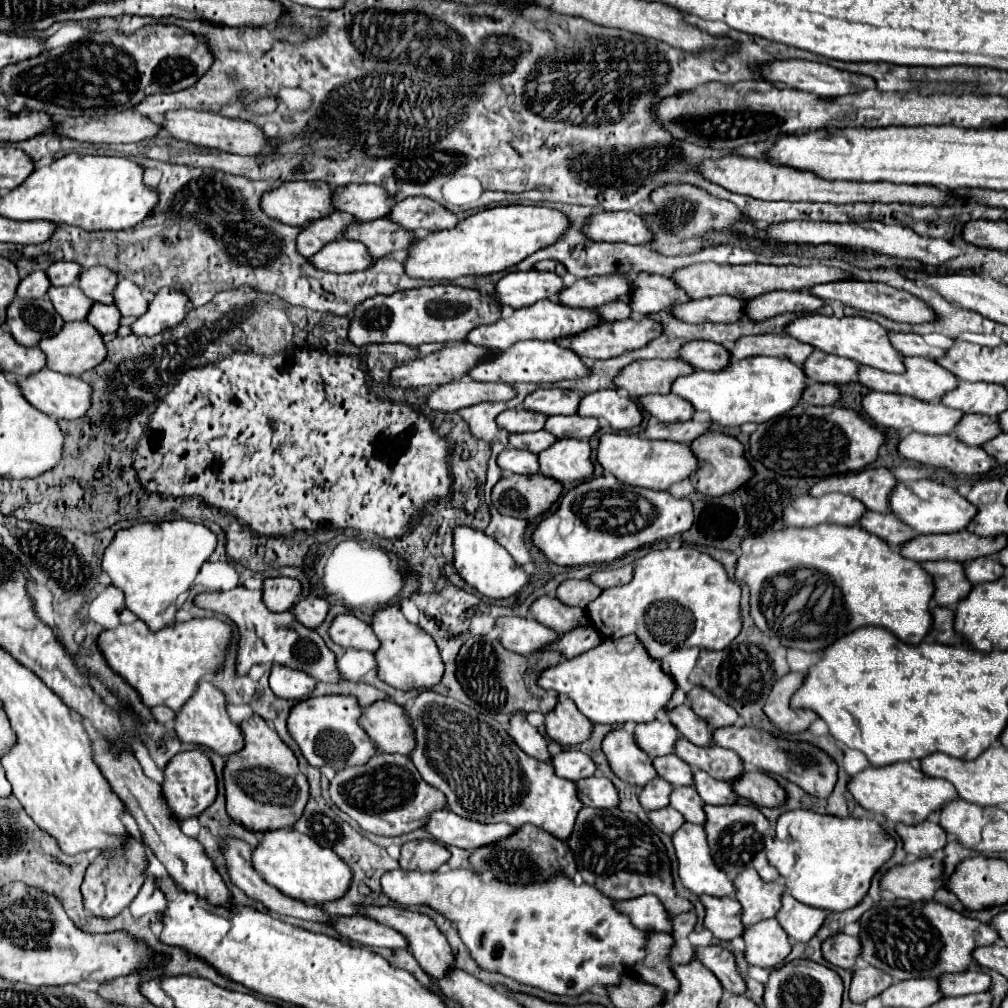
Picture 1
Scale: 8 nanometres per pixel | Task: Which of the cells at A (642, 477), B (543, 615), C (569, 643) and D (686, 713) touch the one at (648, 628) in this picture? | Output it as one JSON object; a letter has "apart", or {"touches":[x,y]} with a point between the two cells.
{"A":"apart","B":{"touches":[588,617]},"C":{"touches":[597,630]},"D":"apart"}

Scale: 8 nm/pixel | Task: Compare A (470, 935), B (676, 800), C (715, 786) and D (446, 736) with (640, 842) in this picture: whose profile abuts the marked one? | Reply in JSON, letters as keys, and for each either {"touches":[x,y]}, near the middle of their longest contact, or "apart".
{"A":{"touches":[600,890]},"B":"apart","C":"apart","D":{"touches":[575,823]}}

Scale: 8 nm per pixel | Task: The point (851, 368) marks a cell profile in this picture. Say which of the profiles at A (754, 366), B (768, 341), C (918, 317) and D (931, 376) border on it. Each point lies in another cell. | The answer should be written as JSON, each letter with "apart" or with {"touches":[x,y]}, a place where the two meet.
{"A":{"touches":[805,374]},"B":{"touches":[808,357]},"C":"apart","D":{"touches":[857,372]}}

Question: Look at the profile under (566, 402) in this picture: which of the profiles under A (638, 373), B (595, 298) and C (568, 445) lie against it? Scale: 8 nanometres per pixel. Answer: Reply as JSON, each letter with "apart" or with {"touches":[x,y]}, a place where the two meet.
{"A":"apart","B":"apart","C":"apart"}

